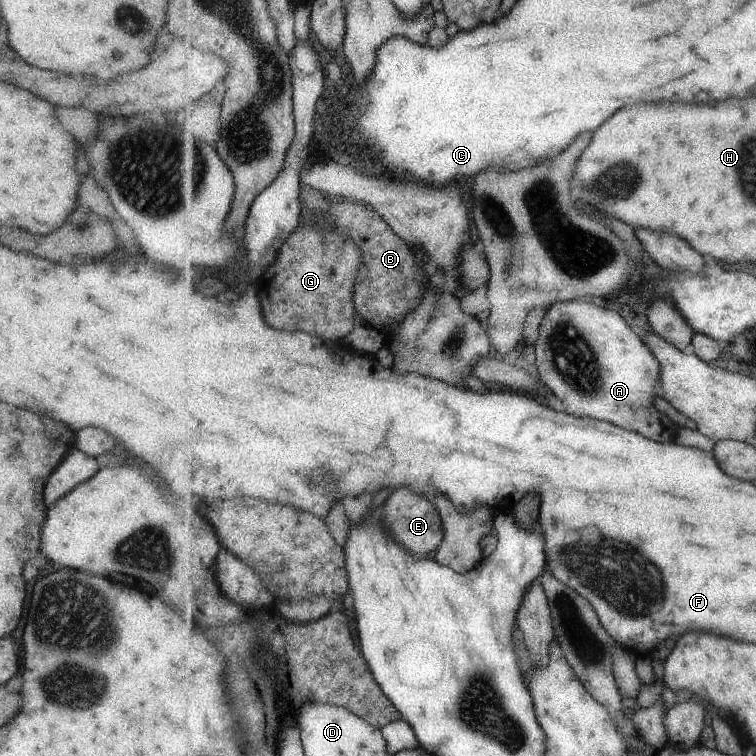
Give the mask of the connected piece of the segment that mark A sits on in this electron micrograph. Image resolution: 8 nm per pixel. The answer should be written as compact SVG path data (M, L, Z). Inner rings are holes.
M574 300L554 303L541 321L534 361L541 382L559 396L569 414L577 418L607 420L659 442L674 442L676 439L678 429L672 428L665 414L655 406L655 397L661 395L662 365L644 339L635 334L616 311Z

